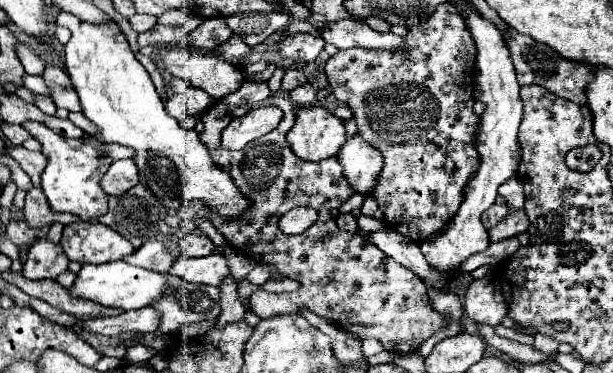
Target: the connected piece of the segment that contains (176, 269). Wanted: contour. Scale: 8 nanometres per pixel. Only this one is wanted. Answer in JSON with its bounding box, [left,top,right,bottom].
[170,252,230,288]

